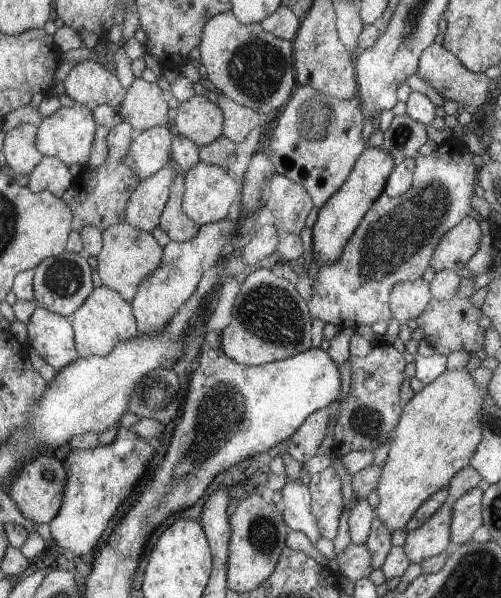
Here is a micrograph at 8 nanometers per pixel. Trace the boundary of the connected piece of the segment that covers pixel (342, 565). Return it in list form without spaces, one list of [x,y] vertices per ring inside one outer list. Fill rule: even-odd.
[[[352,544],[340,552],[334,559],[333,565],[338,574],[351,581],[369,578],[372,574],[372,556],[363,544]]]

